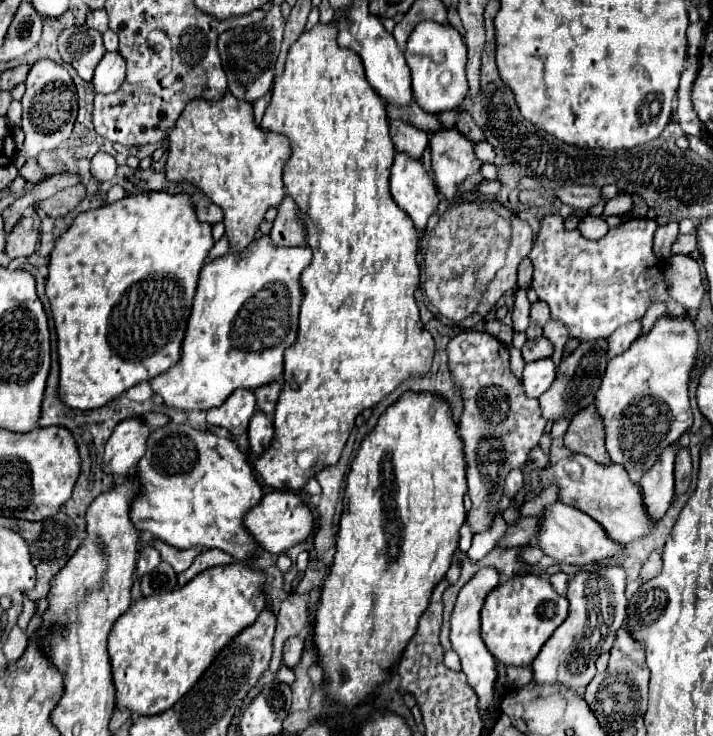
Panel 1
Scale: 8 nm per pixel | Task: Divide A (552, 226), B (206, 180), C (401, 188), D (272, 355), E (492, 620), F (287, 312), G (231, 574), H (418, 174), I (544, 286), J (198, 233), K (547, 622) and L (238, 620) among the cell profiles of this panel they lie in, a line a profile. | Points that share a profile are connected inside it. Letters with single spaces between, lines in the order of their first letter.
A I
B
C H
D F
E K
G L
J

